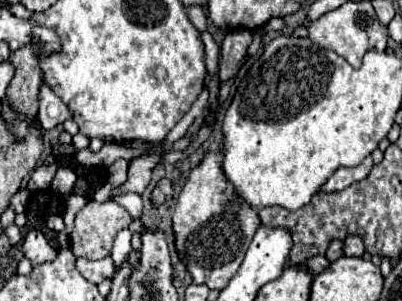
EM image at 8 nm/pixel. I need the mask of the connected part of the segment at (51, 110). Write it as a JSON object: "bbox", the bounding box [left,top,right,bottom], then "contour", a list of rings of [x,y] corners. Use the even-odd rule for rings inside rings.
{"bbox":[39,83,71,131],"contour":[[[43,83],[41,85],[41,91],[39,91],[39,121],[41,121],[41,127],[47,131],[47,129],[53,129],[55,125],[63,123],[65,119],[71,117],[71,111],[69,107]]]}

